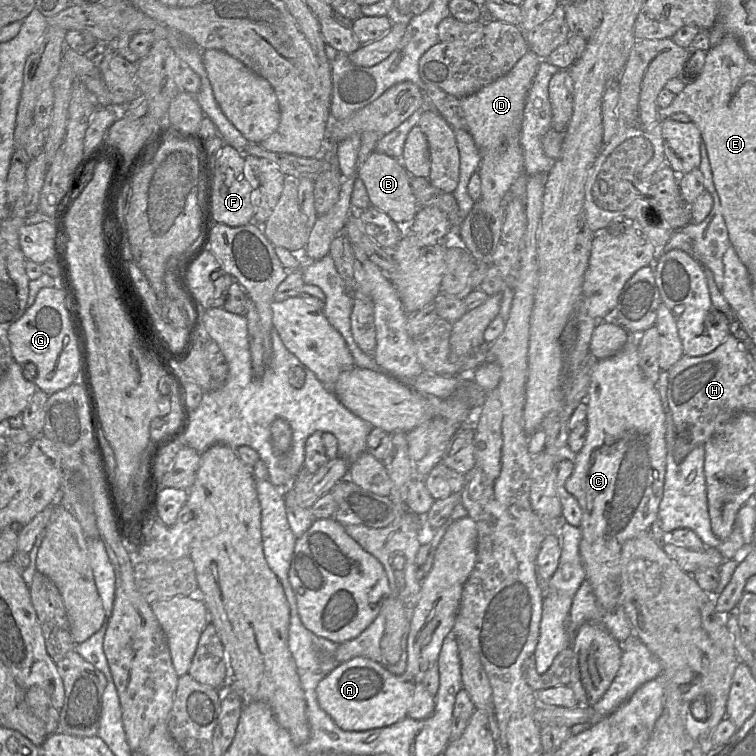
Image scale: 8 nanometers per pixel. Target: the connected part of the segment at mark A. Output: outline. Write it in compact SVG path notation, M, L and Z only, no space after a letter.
M467 515L454 521L438 545L433 567L421 581L419 599L407 639L407 666L401 675L390 673L380 663L355 657L339 663L317 685L319 706L344 731L367 731L390 726L407 717L415 687L426 671L437 664L444 639L453 631L464 585L474 569L477 554L477 527Z

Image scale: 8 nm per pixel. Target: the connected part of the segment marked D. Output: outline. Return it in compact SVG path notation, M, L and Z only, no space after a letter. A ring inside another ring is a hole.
M530 49L505 75L460 100L468 132L480 151L481 162L477 172L481 179L481 198L486 201L504 204L511 185L524 173L521 144L509 145L506 151L501 151L501 137L507 127L516 127L521 132L528 91L541 60Z

